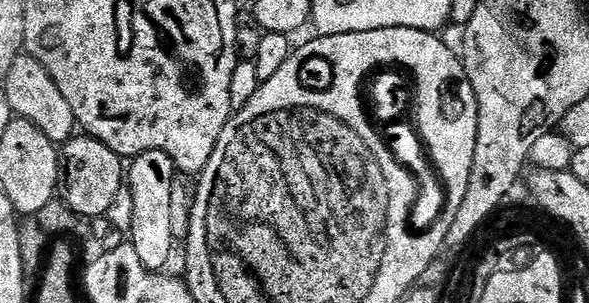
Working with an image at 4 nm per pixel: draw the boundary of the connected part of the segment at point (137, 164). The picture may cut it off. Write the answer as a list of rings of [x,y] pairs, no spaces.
[[[150,151],[131,158],[126,169],[126,188],[134,195],[134,223],[130,234],[130,244],[138,251],[142,267],[152,273],[167,270],[172,257],[174,240],[170,229],[170,195],[174,179],[178,174],[170,155],[162,151]]]

